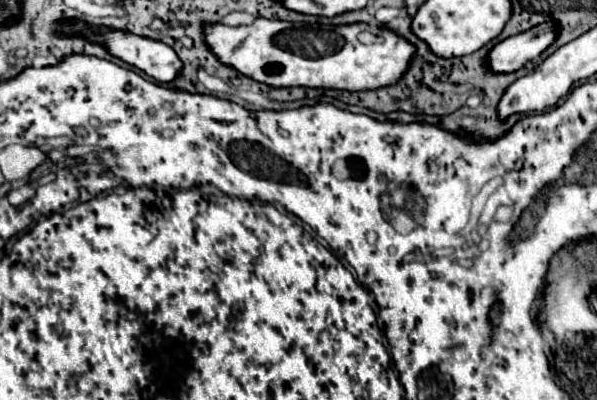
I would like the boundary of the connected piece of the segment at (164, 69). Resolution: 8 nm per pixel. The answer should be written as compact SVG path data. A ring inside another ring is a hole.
M64 19L58 23L58 31L62 37L86 37L90 43L98 43L98 45L104 45L106 51L118 59L122 59L124 63L128 65L134 65L136 69L144 71L148 77L160 81L160 83L168 83L172 81L178 71L182 69L182 61L178 59L178 55L174 53L172 47L168 47L166 43L162 41L154 41L150 37L140 37L140 35L134 35L134 33L128 33L128 31L114 31L114 29L108 29L108 27L94 27L86 21L78 21L78 19Z

